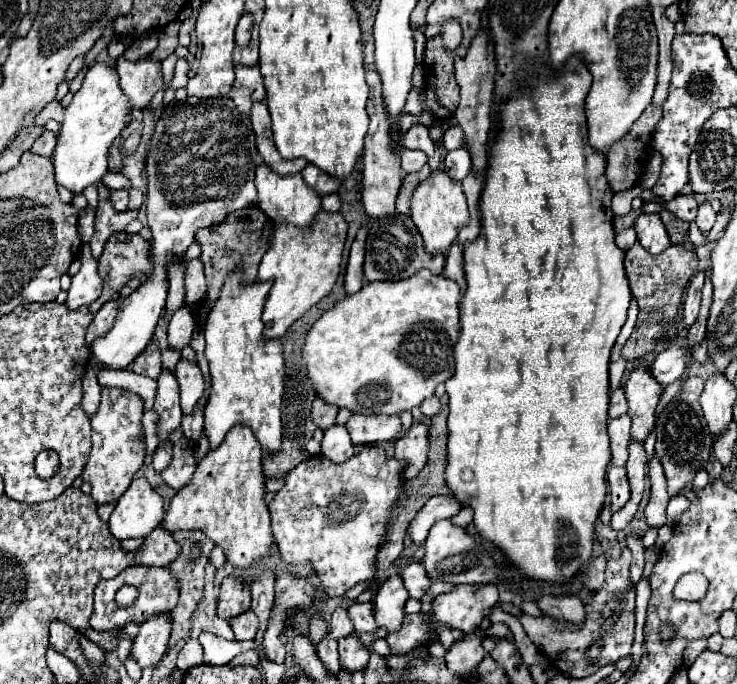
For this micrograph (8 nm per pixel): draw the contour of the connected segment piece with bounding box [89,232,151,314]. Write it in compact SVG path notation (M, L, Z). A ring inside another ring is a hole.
M115 232L105 244L103 256L99 258L99 276L103 278L101 296L89 306L91 314L99 312L105 302L117 300L119 290L131 278L133 272L149 272L149 242L139 234ZM125 234L125 238L121 238Z

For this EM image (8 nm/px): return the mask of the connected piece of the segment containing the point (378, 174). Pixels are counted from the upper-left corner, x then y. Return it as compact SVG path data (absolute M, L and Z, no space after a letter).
M370 68L366 72L366 82L369 86L369 98L367 100L367 112L371 118L369 124L369 132L365 136L365 152L363 152L363 204L365 204L365 212L371 218L379 218L379 216L387 216L395 212L395 198L397 192L401 188L401 166L399 166L399 156L393 152L391 148L391 124L387 120L387 112L383 106L382 99L382 83L376 69Z

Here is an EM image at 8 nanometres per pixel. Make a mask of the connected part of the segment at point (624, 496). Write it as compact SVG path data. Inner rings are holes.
M611 466L607 470L607 484L609 484L609 492L611 492L611 510L615 512L629 500L629 484L627 484L625 468Z

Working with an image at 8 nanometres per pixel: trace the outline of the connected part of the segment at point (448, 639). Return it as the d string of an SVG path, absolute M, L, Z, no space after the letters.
M437 626L439 632L439 640L445 646L445 650L449 650L457 640L461 640L465 634L461 630L453 630L453 628L445 628L445 626Z

